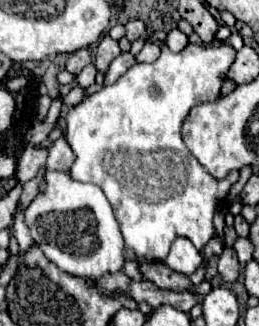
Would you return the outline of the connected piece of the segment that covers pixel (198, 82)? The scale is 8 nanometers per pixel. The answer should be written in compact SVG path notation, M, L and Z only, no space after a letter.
M221 42L219 46L187 44L177 54L171 52L167 44L161 44L161 56L155 62L131 66L115 84L103 86L81 104L73 106L65 118L65 138L77 156L69 168L69 176L79 182L97 184L105 192L119 222L125 248L133 250L141 260L165 260L173 240L179 236L189 238L197 250L203 250L203 246L215 236L213 216L223 204L229 188L237 182L239 172L231 172L225 180L213 180L213 176L201 168L183 144L181 124L193 104L209 102L219 96L221 84L227 78L227 70L233 60L235 48L227 42Z

